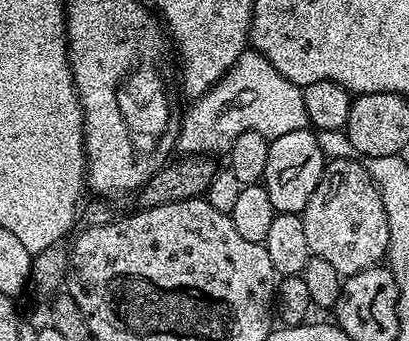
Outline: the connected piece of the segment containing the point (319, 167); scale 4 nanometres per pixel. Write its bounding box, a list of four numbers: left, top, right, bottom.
[261,128,324,214]

